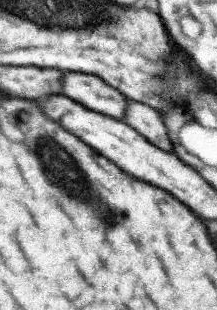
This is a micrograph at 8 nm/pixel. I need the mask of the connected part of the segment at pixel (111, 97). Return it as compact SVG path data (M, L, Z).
M63 74L61 76L63 96L93 112L121 120L125 113L127 98L94 74Z

